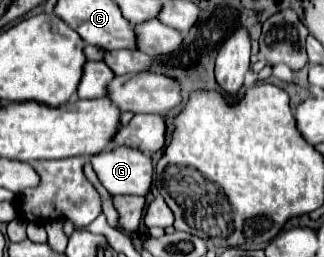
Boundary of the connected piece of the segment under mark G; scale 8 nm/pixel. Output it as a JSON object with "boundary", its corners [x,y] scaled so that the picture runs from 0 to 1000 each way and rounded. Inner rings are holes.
{"boundary":[[[361,568],[324,599],[281,615],[287,661],[299,669],[312,716],[355,755],[417,755],[454,763],[472,716],[472,623],[435,584],[398,568]]]}

